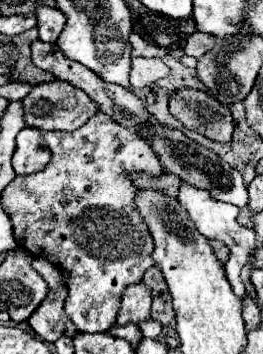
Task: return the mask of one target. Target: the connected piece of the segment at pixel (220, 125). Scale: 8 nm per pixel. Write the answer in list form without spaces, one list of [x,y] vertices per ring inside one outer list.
[[[178,88],[170,94],[170,114],[186,128],[204,134],[216,142],[230,142],[234,120],[228,108],[214,100],[208,92],[194,88]]]

